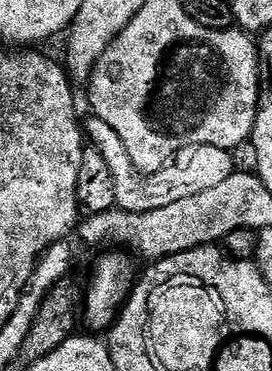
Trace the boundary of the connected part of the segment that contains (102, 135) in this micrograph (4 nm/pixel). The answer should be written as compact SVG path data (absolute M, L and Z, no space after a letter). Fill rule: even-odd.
M96 117L90 118L90 120L90 123L84 124L84 134L87 136L88 142L95 149L99 149L99 153L103 155L103 161L107 161L107 166L111 169L111 177L115 177L115 201L117 207L122 211L147 213L151 209L163 209L163 205L172 205L174 201L183 201L183 197L195 197L195 193L204 193L206 189L220 185L234 173L235 164L232 159L234 156L230 152L219 149L215 145L196 143L193 147L184 147L174 157L172 163L164 167L162 171L157 171L153 175L142 175L131 165L131 157L127 157L127 149L123 149L123 141L119 141L119 133L115 133L115 129L111 129L111 125L107 125L107 121Z

